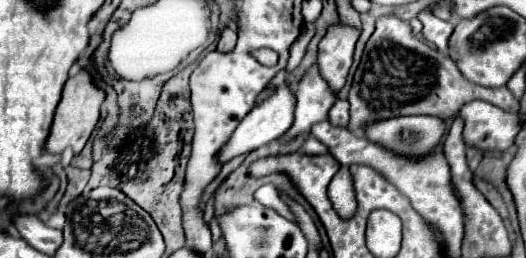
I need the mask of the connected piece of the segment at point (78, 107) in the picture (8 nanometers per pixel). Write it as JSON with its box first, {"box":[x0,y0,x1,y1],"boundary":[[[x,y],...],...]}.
{"box":[45,69,105,153],"boundary":[[[79,69],[77,73],[73,73],[63,87],[63,97],[57,105],[57,113],[55,113],[55,119],[51,125],[51,133],[49,133],[45,151],[61,153],[65,147],[71,147],[73,153],[79,153],[85,147],[87,139],[91,137],[91,133],[99,121],[103,101],[105,101],[105,91],[93,83],[93,77],[87,69]]]}

